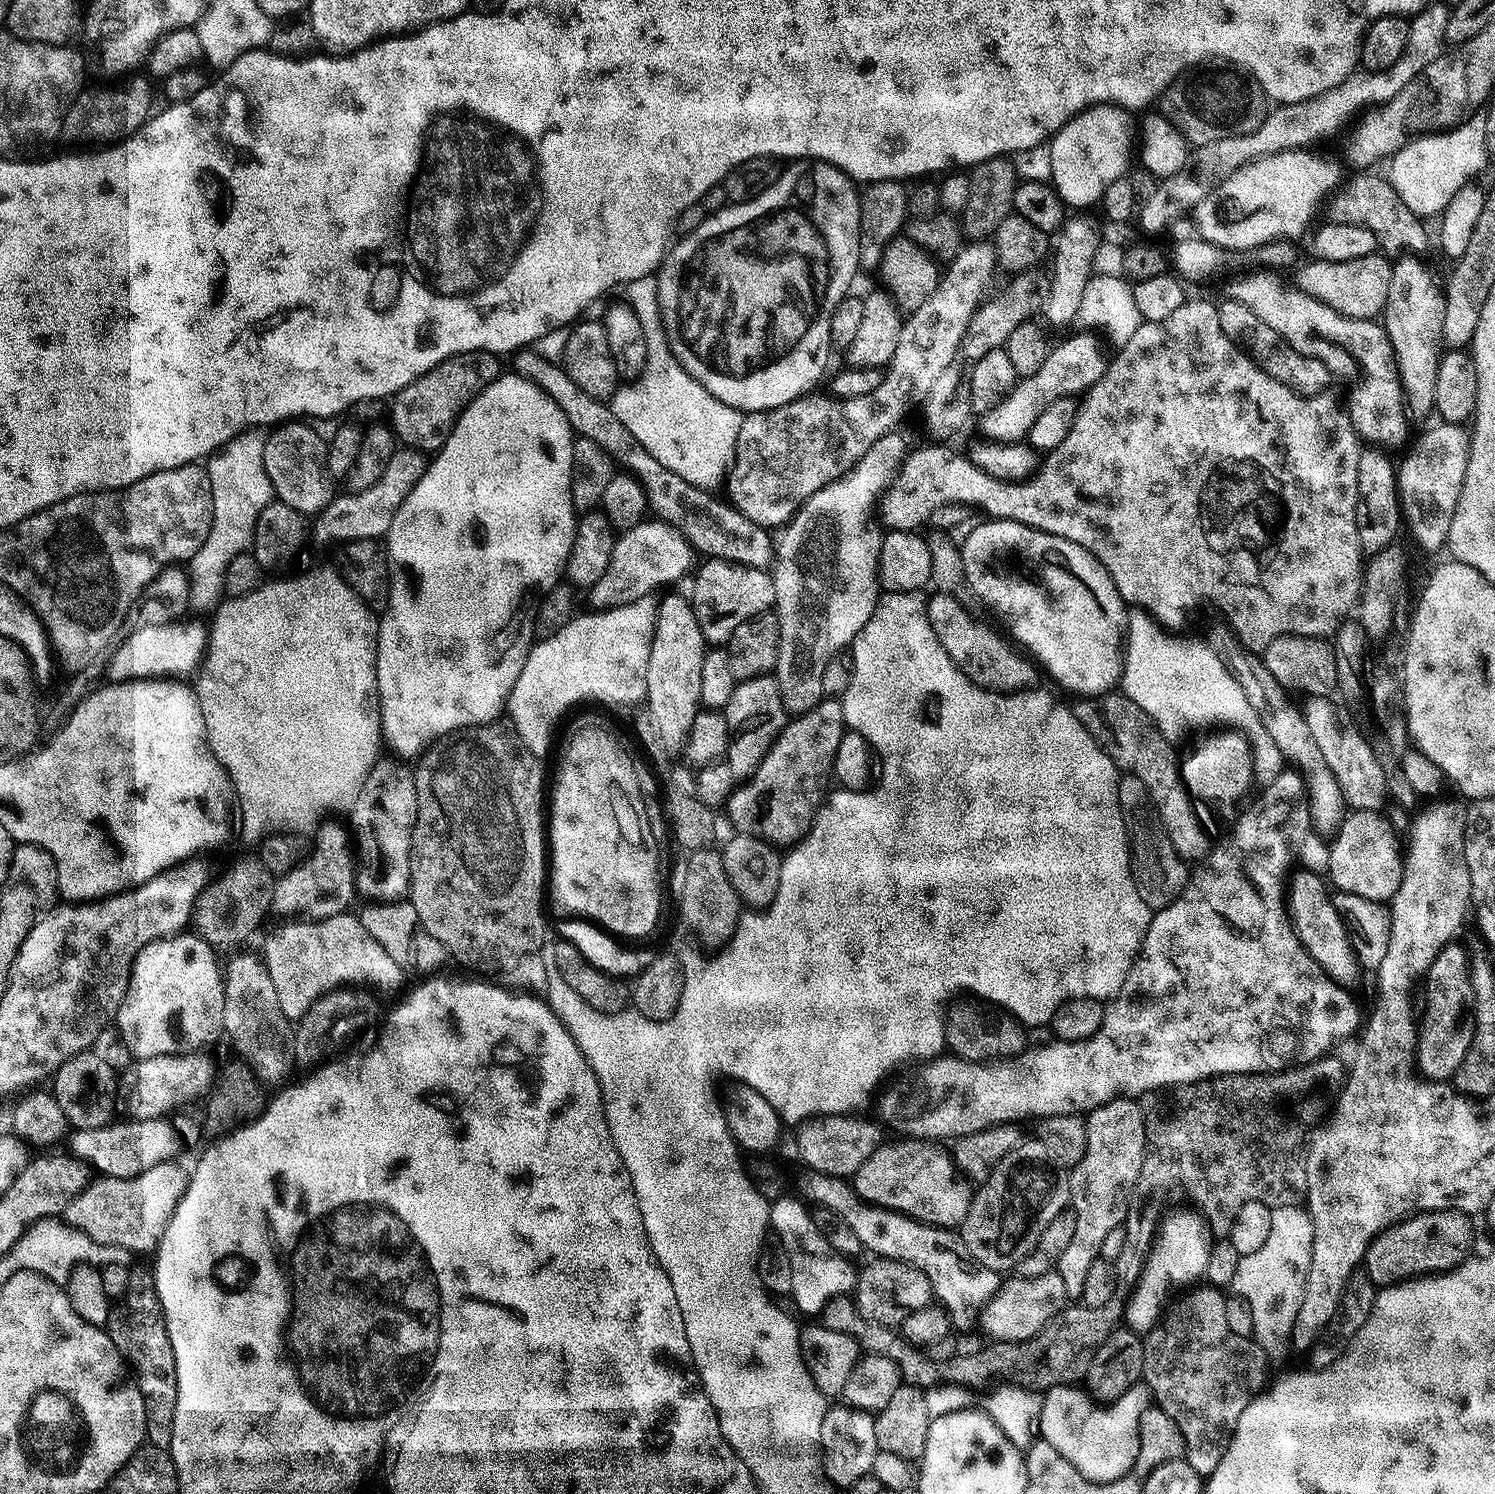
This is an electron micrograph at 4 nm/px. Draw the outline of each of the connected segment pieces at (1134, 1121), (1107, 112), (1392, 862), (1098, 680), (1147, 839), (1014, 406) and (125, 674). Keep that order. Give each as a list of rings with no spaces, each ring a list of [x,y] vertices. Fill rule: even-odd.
[[[1121,1098],[1106,1102],[1087,1113],[1086,1119],[1086,1154],[1082,1154],[1082,1162],[1078,1162],[1068,1172],[1070,1208],[1074,1213],[1074,1238],[1055,1266],[1069,1298],[1082,1296],[1090,1266],[1101,1259],[1102,1242],[1106,1242],[1110,1230],[1125,1223],[1128,1206],[1134,1200],[1147,1145],[1144,1115],[1135,1099]]]
[[[1097,104],[1095,108],[1085,108],[1066,126],[1056,131],[1056,135],[1050,141],[1050,166],[1052,167],[1052,179],[1050,181],[1060,199],[1072,210],[1084,210],[1087,204],[1095,205],[1102,198],[1106,186],[1110,182],[1125,179],[1130,165],[1134,160],[1134,124],[1127,111],[1118,108],[1114,104]]]
[[[1349,811],[1340,821],[1329,847],[1327,879],[1336,892],[1358,894],[1358,898],[1370,898],[1388,902],[1403,880],[1404,856],[1402,844],[1396,841],[1396,832],[1386,817],[1379,811]]]
[[[995,518],[981,522],[974,534],[966,538],[960,553],[973,597],[996,612],[997,618],[1012,631],[1011,639],[1027,650],[1035,663],[1043,671],[1045,668],[1066,691],[1077,692],[1075,695],[1080,698],[1105,696],[1119,685],[1124,670],[1126,605],[1094,554],[1061,536]]]
[[[1121,775],[1118,782],[1118,806],[1128,831],[1132,876],[1136,880],[1138,894],[1142,894],[1142,902],[1146,902],[1146,906],[1153,910],[1170,906],[1170,902],[1177,900],[1188,885],[1190,868],[1172,848],[1142,778]]]
[[[1084,332],[1078,334],[1080,335],[1062,341],[1057,348],[1055,345],[1049,351],[1046,362],[1042,362],[1038,374],[1017,379],[1012,393],[998,406],[994,406],[979,417],[980,428],[989,441],[1002,444],[1023,441],[1034,426],[1034,422],[1038,422],[1038,414],[1042,414],[1042,410],[1046,410],[1050,402],[1059,400],[1061,396],[1073,397],[1075,394],[1083,394],[1104,377],[1106,356],[1104,360],[1100,346],[1095,340],[1097,337]]]
[[[157,622],[148,624],[145,628],[137,628],[130,634],[130,638],[119,641],[116,653],[112,656],[112,661],[107,661],[106,672],[113,681],[124,682],[135,678],[176,678],[179,672],[188,672],[197,667],[203,661],[206,651],[206,628],[200,624],[176,624],[177,622]]]

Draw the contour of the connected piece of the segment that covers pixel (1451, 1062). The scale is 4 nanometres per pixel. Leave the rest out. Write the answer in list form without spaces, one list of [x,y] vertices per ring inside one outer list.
[[[1451,942],[1445,945],[1426,973],[1428,1009],[1424,1012],[1424,1021],[1421,1019],[1418,1024],[1416,1062],[1419,1075],[1433,1082],[1451,1081],[1472,1048],[1476,995],[1472,989],[1470,956],[1457,944]]]

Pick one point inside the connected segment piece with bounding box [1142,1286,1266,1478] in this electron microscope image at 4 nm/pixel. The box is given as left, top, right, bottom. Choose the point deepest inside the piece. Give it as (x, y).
(1198, 1371)

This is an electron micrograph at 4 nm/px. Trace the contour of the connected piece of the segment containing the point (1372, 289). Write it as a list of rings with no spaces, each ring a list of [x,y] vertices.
[[[1373,254],[1362,258],[1350,258],[1346,261],[1317,260],[1315,258],[1309,259],[1309,261],[1309,264],[1302,265],[1296,272],[1294,284],[1299,291],[1330,306],[1338,314],[1355,320],[1376,320],[1383,313],[1384,307],[1388,304],[1393,265],[1393,261],[1387,255]]]

